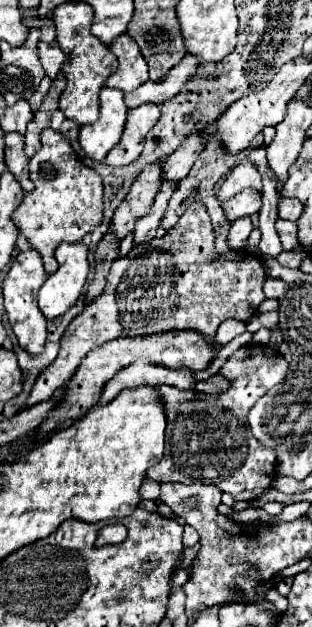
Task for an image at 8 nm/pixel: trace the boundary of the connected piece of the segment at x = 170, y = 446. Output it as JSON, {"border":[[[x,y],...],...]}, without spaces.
{"border":[[[246,345],[240,347],[220,369],[220,373],[230,381],[228,391],[222,395],[202,395],[202,403],[184,403],[184,391],[170,385],[154,385],[154,389],[160,393],[166,413],[166,449],[164,457],[158,465],[150,467],[146,471],[146,479],[152,479],[156,483],[176,481],[176,483],[212,483],[220,491],[230,493],[234,501],[252,501],[258,495],[262,495],[266,489],[270,489],[276,475],[272,475],[272,469],[276,465],[276,453],[272,449],[258,443],[250,431],[248,425],[248,411],[252,405],[266,395],[266,391],[278,383],[284,381],[284,363],[286,359],[274,349],[274,347],[260,347],[260,345]]]}

